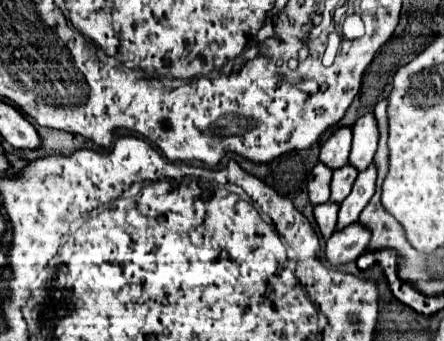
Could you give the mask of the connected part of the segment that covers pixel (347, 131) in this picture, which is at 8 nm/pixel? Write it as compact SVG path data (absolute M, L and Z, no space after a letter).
M348 125L336 127L332 137L320 149L320 161L324 161L332 169L342 167L344 163L348 163L350 143L352 143L352 127Z

